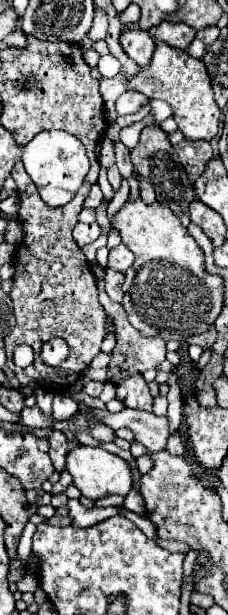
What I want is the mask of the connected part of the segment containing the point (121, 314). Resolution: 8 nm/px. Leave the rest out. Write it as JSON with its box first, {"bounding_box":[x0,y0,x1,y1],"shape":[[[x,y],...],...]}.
{"bounding_box":[98,289,166,385],"shape":[[[98,289],[98,299],[100,299],[100,305],[106,309],[106,313],[116,323],[116,347],[112,349],[112,359],[110,359],[110,365],[108,365],[108,381],[118,385],[122,379],[126,379],[126,377],[130,377],[138,371],[142,373],[146,369],[156,369],[166,359],[166,341],[160,339],[160,337],[146,337],[138,329],[134,329],[128,321],[128,315],[126,315],[124,307],[120,303],[110,301],[104,289]]]}

